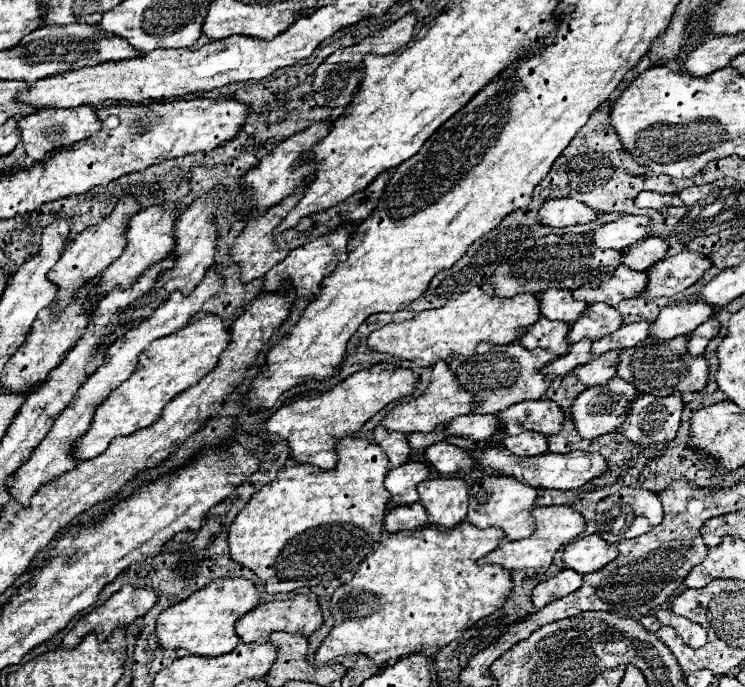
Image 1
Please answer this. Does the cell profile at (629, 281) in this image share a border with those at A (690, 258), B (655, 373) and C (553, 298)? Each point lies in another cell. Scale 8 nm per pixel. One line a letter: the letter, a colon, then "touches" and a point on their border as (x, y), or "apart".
A: touches (645, 284)
B: apart
C: touches (578, 299)

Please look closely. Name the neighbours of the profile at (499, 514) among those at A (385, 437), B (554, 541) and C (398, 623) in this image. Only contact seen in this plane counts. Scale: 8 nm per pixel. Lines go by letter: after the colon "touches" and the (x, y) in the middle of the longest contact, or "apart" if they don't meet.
A: apart
B: touches (534, 526)
C: touches (488, 527)

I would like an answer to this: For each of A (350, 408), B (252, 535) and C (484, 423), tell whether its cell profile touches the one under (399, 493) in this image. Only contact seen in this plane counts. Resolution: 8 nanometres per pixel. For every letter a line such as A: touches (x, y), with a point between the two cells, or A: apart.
A: apart
B: touches (385, 487)
C: apart

